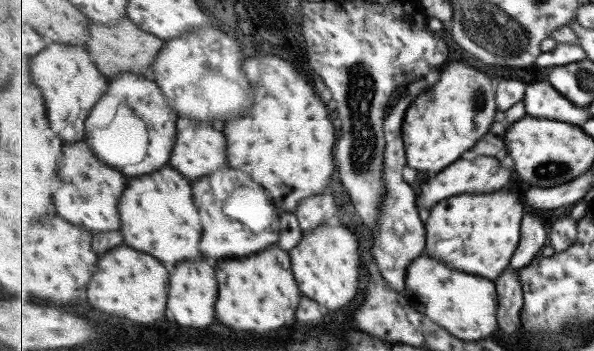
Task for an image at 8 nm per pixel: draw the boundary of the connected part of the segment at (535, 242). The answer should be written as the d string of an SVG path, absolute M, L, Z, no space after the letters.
M534 212L527 214L523 220L523 244L519 246L519 252L515 252L515 260L511 262L508 270L520 273L521 268L529 266L547 244L547 228L543 220Z

